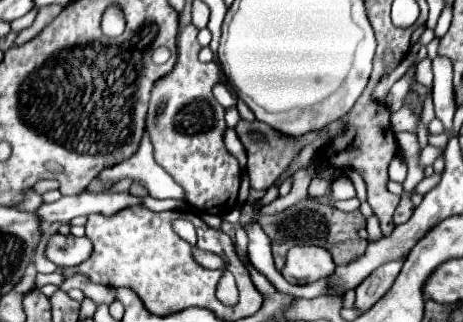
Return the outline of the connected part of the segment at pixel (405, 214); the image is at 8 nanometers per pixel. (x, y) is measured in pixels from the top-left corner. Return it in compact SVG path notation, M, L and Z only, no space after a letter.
M401 195L401 203L399 203L399 207L397 207L395 215L393 215L393 221L395 221L395 225L409 221L409 217L413 215L413 209L415 209L415 207L413 207L413 203L411 203L409 195Z

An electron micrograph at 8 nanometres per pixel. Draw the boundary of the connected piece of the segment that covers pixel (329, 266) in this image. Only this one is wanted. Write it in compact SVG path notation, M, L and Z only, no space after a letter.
M293 247L287 253L283 277L295 285L307 285L329 277L335 269L331 255L323 247Z

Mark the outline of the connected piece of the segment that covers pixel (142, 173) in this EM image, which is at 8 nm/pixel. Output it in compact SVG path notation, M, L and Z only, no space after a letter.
M149 133L143 135L141 145L133 157L101 171L99 177L105 183L131 177L133 181L141 181L153 199L183 199L183 189L173 181L173 177L169 177L169 173L165 173L165 169L155 163Z

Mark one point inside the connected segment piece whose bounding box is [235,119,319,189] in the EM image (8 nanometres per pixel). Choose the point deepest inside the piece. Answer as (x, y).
(269, 158)

